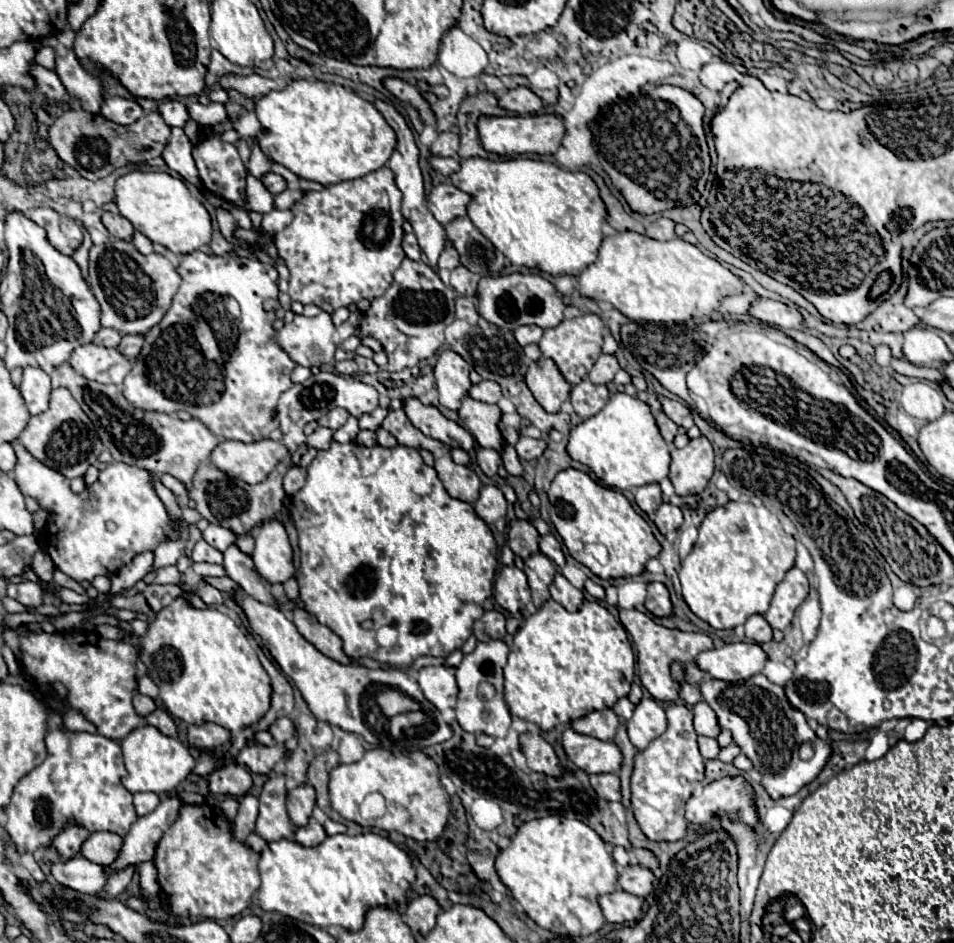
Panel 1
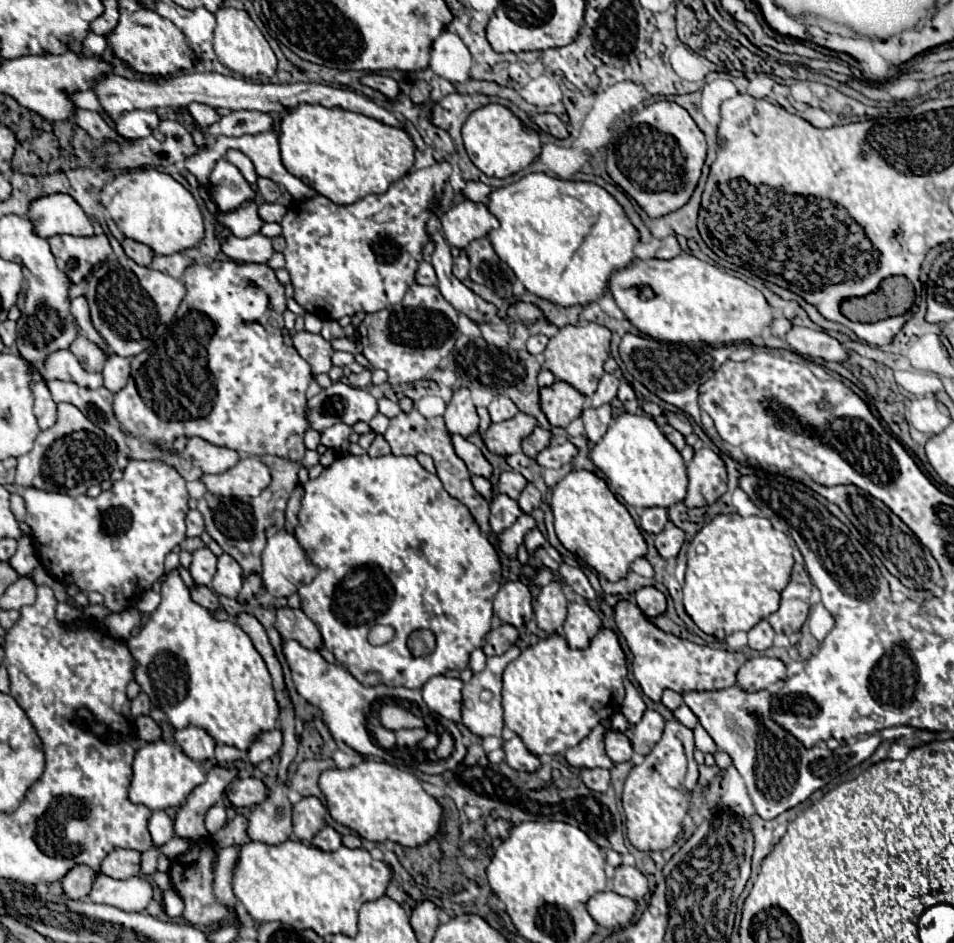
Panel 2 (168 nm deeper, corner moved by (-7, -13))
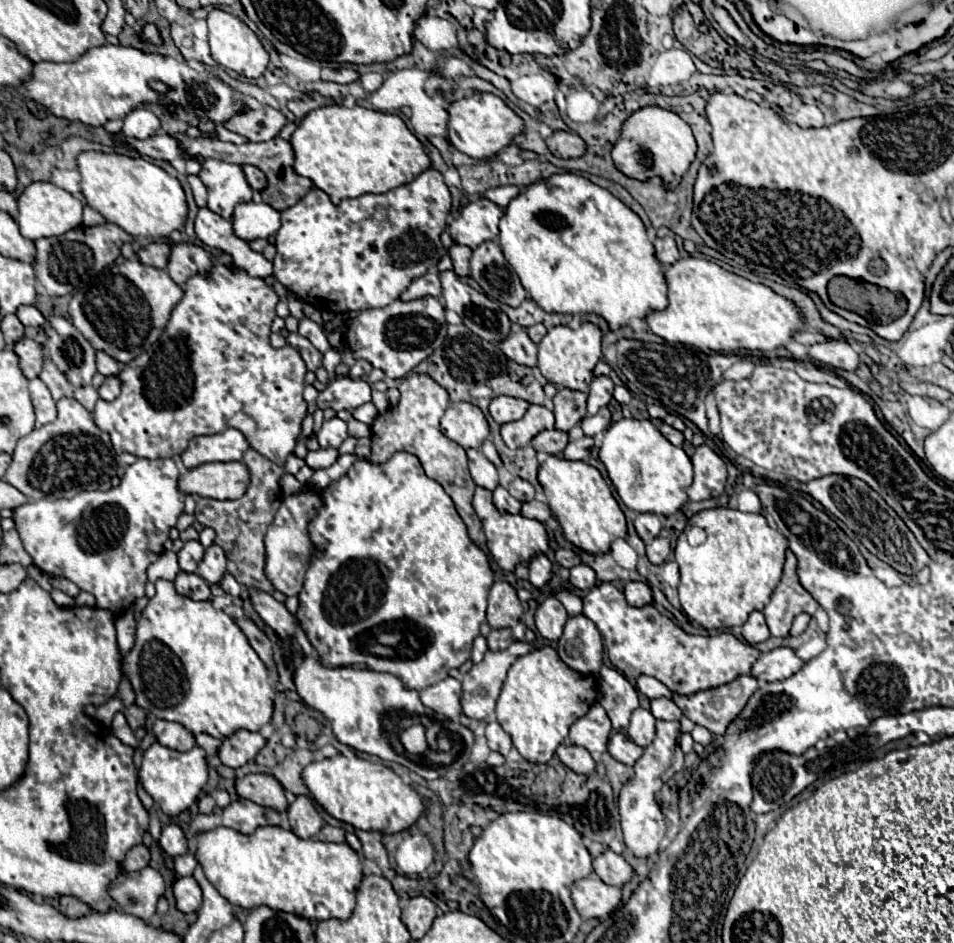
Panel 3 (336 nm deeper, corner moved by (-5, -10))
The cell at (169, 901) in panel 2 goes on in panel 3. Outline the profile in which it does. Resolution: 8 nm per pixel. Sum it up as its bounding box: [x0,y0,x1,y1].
[172,876,202,914]

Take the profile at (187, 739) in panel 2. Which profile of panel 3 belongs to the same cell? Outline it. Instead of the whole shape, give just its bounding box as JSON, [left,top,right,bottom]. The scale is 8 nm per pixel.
[152,720,196,750]

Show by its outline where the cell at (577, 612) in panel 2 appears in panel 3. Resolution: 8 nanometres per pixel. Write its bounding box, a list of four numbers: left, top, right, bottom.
[558,614,602,674]

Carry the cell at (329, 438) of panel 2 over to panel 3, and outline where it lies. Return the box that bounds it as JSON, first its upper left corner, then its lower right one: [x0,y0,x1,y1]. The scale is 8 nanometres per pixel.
[318,418,348,448]

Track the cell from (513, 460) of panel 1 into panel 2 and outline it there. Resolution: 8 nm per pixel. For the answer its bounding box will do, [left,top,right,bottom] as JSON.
[518,483,540,515]

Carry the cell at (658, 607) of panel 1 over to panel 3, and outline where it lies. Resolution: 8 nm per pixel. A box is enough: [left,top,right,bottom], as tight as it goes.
[624,582,652,608]

